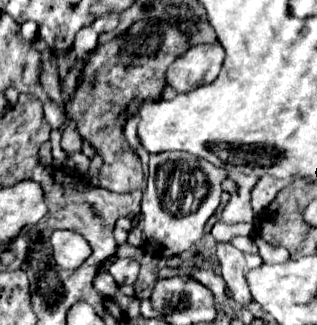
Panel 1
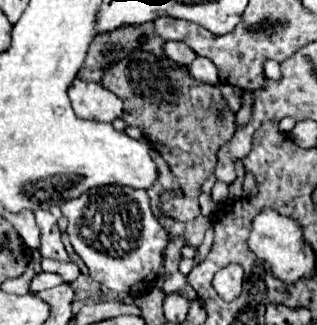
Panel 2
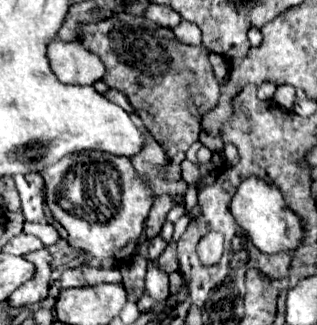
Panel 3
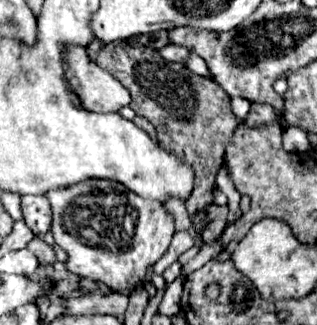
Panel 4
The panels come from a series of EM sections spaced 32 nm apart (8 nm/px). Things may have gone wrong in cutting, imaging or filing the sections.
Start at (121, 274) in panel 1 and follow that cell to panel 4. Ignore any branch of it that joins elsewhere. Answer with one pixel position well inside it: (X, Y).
(161, 324)

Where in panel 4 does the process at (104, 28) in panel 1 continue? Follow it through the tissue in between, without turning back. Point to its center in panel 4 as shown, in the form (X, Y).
(177, 54)

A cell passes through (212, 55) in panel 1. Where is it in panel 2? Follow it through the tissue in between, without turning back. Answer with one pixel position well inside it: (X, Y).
(90, 101)

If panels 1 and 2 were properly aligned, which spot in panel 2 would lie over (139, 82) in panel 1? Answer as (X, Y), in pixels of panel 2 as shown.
(148, 117)

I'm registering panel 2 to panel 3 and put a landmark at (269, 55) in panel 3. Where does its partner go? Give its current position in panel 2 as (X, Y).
(289, 92)

